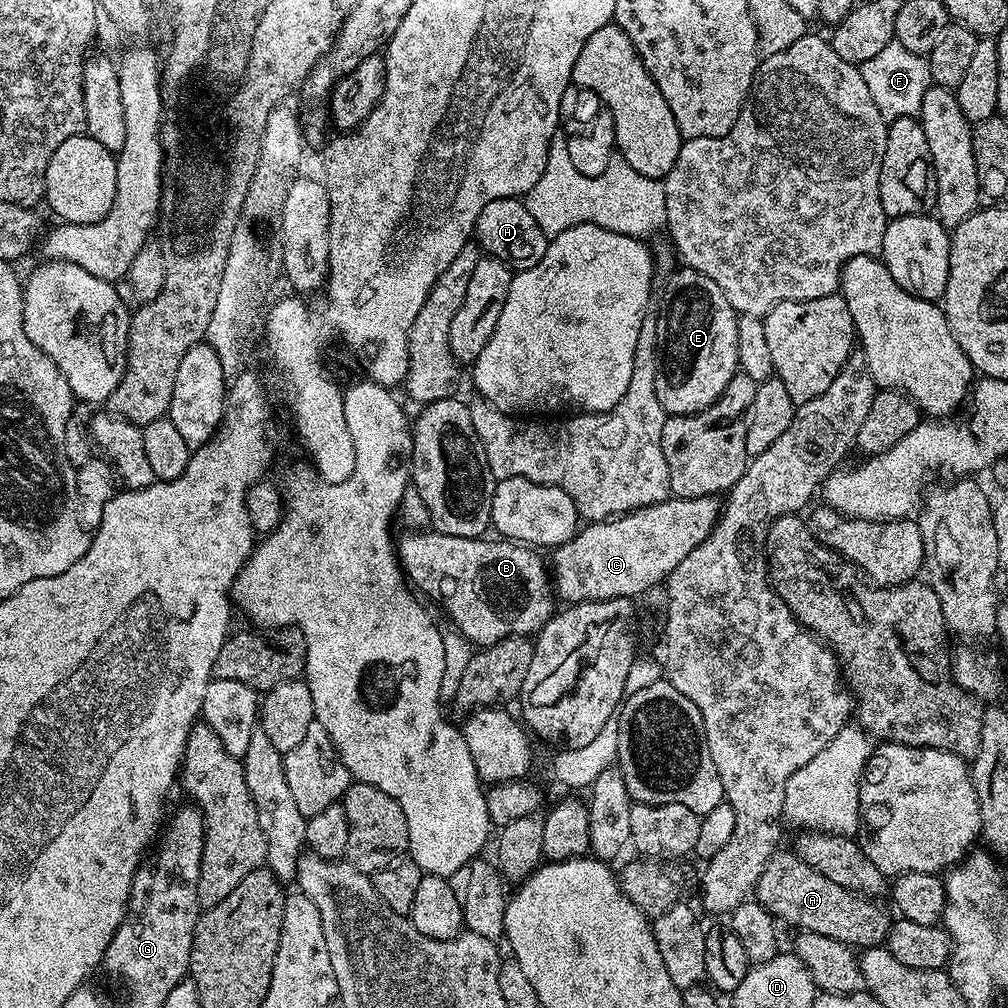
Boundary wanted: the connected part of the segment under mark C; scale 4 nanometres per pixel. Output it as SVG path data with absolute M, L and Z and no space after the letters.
M677 496L633 512L625 511L623 516L597 519L597 524L585 523L565 544L551 549L550 575L557 597L568 604L623 596L637 598L655 584L663 585L678 562L694 546L706 542L721 511L721 501L715 496Z

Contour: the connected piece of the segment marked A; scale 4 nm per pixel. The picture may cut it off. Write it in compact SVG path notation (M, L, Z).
M777 851L776 855L770 858L770 862L762 870L762 878L758 878L754 889L754 898L771 916L777 921L793 924L796 930L822 934L826 938L834 938L834 942L842 942L853 950L863 950L866 948L879 948L887 941L888 931L893 922L893 917L888 916L889 909L883 908L880 902L875 899L859 896L850 890L842 890L842 886L837 886L830 882L830 878L825 878L823 874L818 874L802 858L798 858L795 851Z

